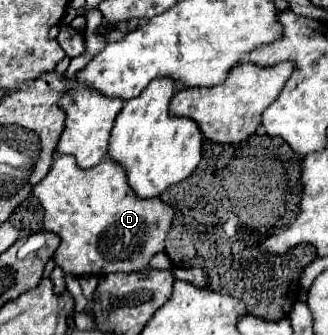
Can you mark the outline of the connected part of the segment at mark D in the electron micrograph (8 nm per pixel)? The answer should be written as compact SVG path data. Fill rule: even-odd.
M57 157L47 177L33 187L33 195L43 205L43 229L59 235L61 239L53 261L63 269L63 273L69 273L73 277L103 277L117 271L141 271L149 265L149 259L155 253L165 249L165 237L173 219L173 207L161 203L161 199L139 199L129 187L123 167L109 157L105 157L93 169L77 169L73 157Z

